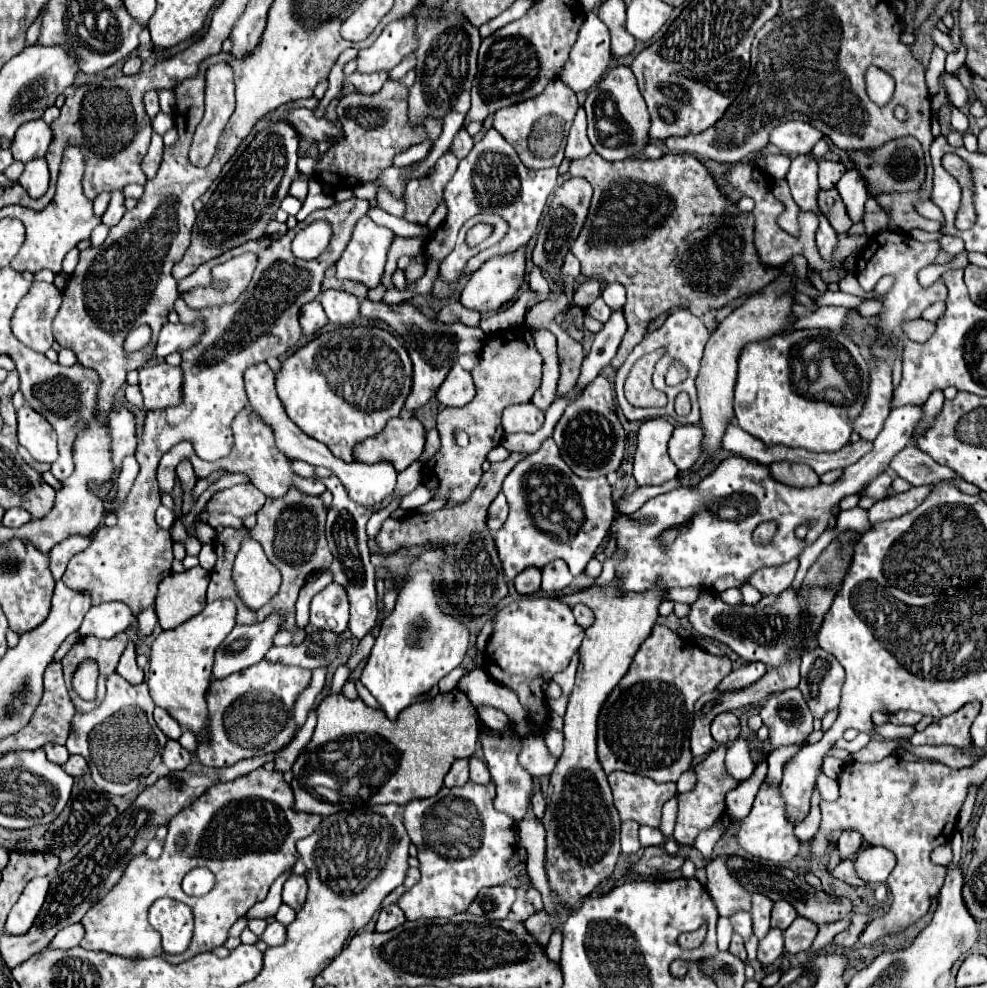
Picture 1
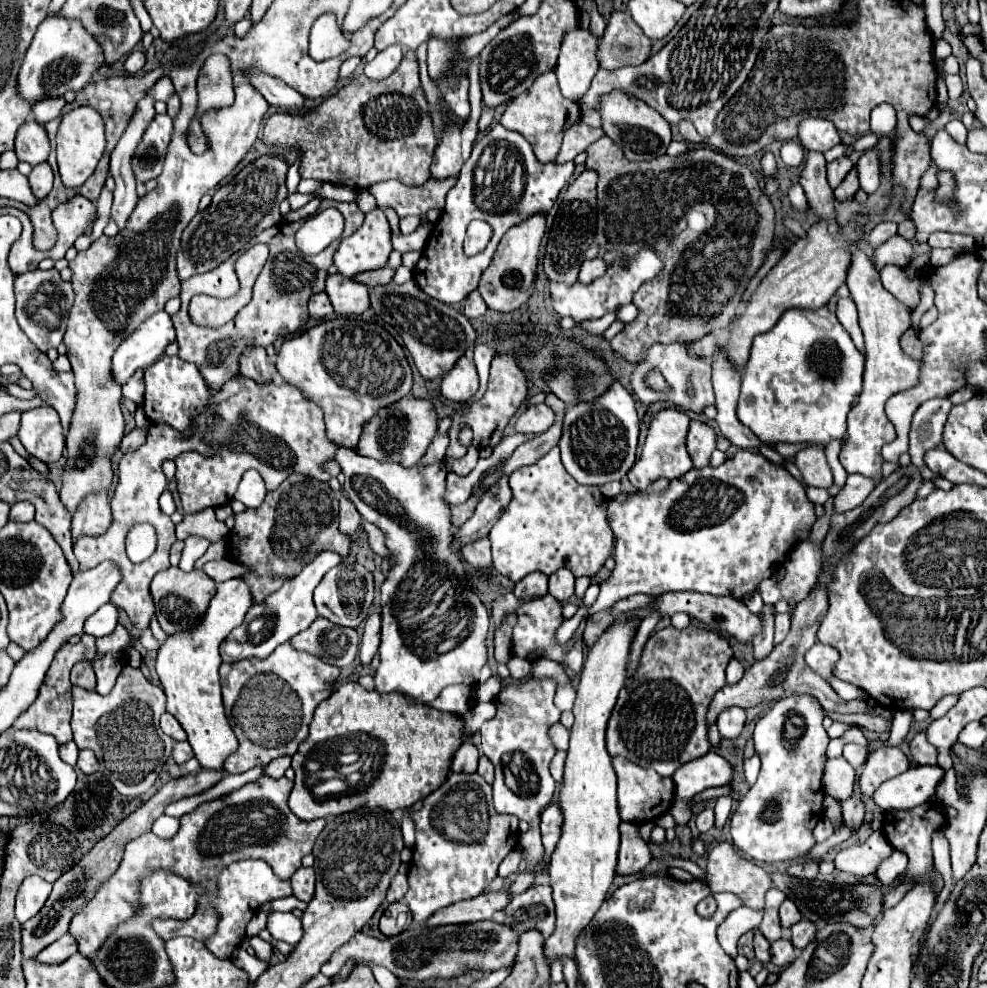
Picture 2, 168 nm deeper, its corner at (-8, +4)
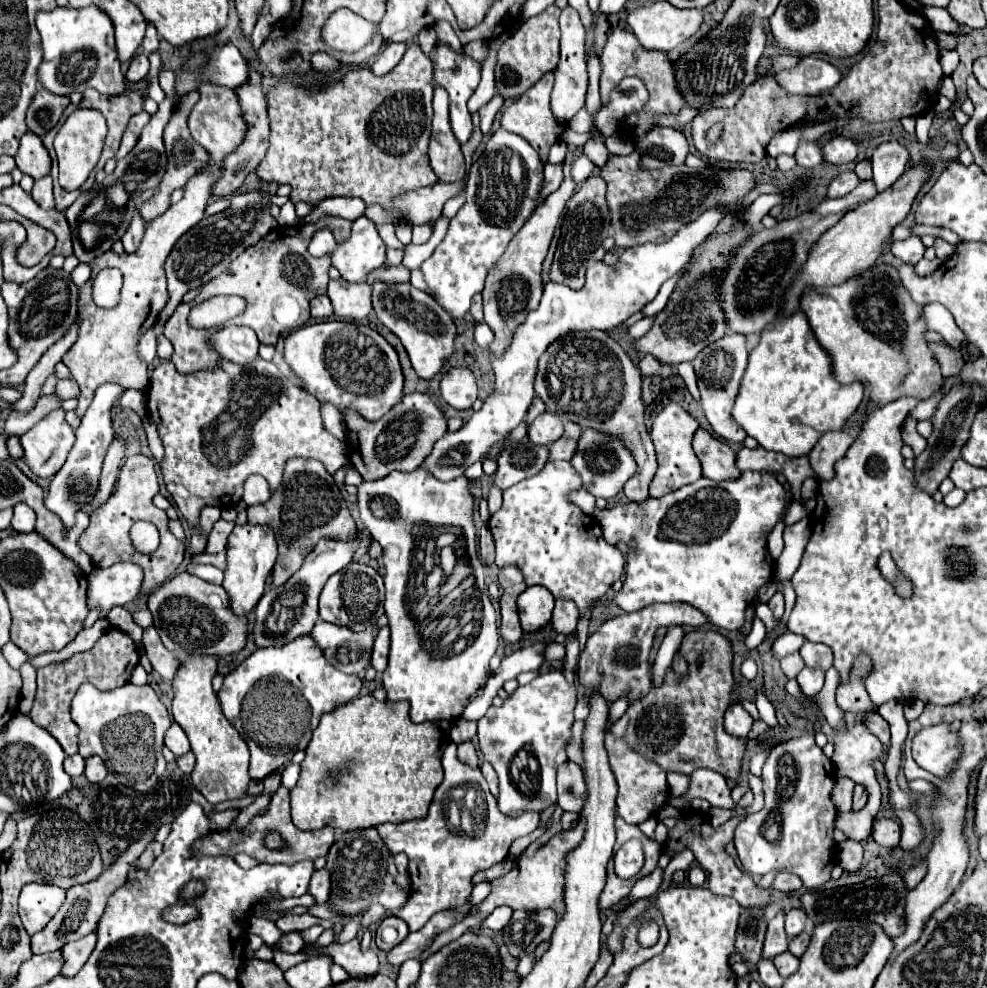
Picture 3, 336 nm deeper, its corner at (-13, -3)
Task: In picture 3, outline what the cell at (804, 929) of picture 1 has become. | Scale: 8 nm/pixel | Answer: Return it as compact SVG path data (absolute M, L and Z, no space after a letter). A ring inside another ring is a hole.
M802 932L802 934L798 934L796 938L792 938L792 940L790 940L788 950L790 950L796 958L800 958L800 956L804 954L804 950L806 950L808 942L810 942L810 934L808 934L808 932Z

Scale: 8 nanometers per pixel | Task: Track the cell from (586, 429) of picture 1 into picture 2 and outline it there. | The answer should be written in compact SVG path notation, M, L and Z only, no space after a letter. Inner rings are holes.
M613 381L601 397L581 401L567 409L559 441L563 465L581 485L605 485L609 481L617 481L635 463L637 435L639 419L633 395L619 381Z

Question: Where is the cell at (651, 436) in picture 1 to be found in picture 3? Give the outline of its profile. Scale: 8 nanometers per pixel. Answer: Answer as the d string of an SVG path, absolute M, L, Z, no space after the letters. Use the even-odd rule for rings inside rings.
M670 402L666 404L658 416L654 418L654 424L652 424L652 430L650 430L650 436L652 436L652 442L656 446L656 456L658 456L658 472L650 484L650 496L652 498L660 498L664 494L670 494L686 484L692 484L696 482L700 476L702 476L702 466L700 466L700 460L698 456L694 454L692 450L692 436L694 432L698 430L698 422L676 402Z

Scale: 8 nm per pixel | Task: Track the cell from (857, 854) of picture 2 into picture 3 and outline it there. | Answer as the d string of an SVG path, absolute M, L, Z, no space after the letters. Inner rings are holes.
M844 840L842 844L838 844L838 864L848 870L848 872L856 872L860 868L860 842L856 840Z

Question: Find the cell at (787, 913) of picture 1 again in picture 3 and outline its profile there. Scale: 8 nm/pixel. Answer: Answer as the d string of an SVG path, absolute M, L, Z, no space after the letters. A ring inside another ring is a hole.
M792 908L792 910L788 910L786 912L786 934L790 936L790 938L794 938L794 936L798 936L800 932L804 932L804 928L806 928L806 912L802 910L802 908Z

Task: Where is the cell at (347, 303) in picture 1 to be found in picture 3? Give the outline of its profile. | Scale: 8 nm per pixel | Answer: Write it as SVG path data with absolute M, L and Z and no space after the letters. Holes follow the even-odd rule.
M330 280L328 298L334 306L334 316L342 320L362 320L372 312L370 284L350 284L346 280Z

